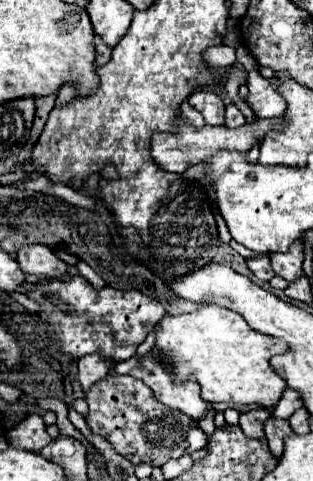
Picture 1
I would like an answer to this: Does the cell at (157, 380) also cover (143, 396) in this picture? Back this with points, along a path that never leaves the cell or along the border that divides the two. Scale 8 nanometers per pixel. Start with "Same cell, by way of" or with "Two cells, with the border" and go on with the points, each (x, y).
Two cells, with the border (107, 377), (129, 374), (138, 380), (143, 380), (154, 391), (156, 398), (162, 404), (165, 404), (168, 408), (183, 412), (189, 419), (198, 423)

